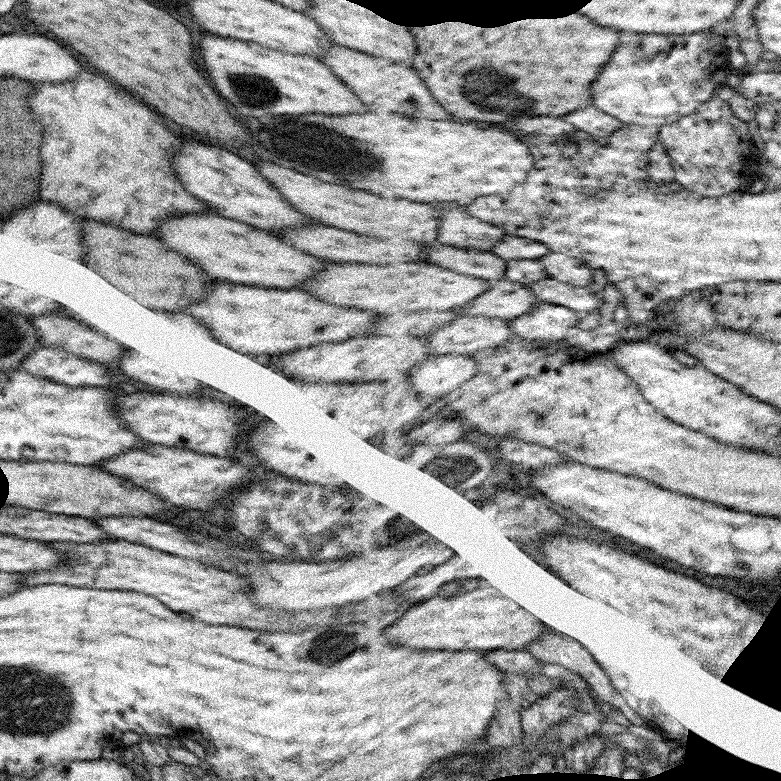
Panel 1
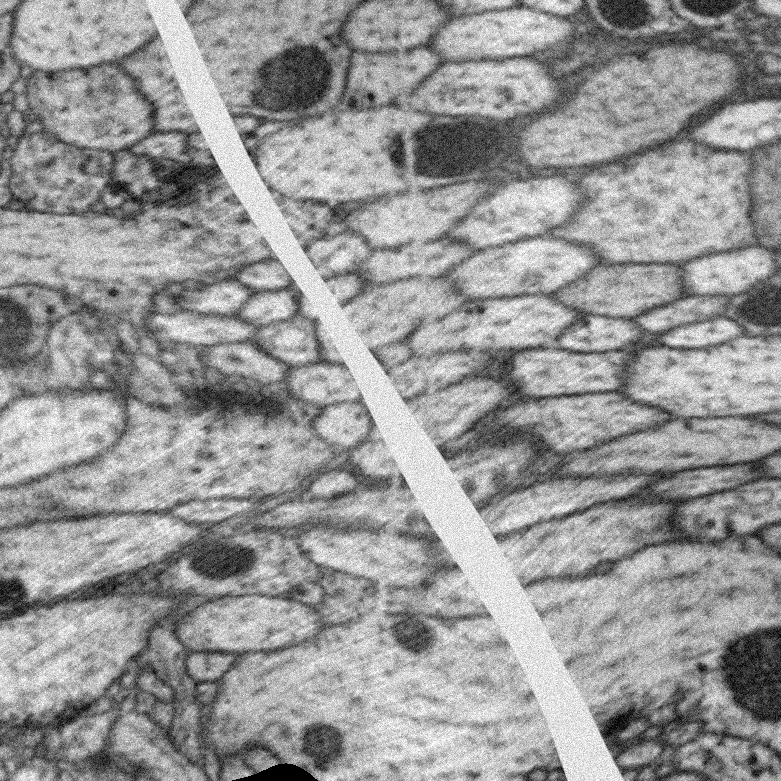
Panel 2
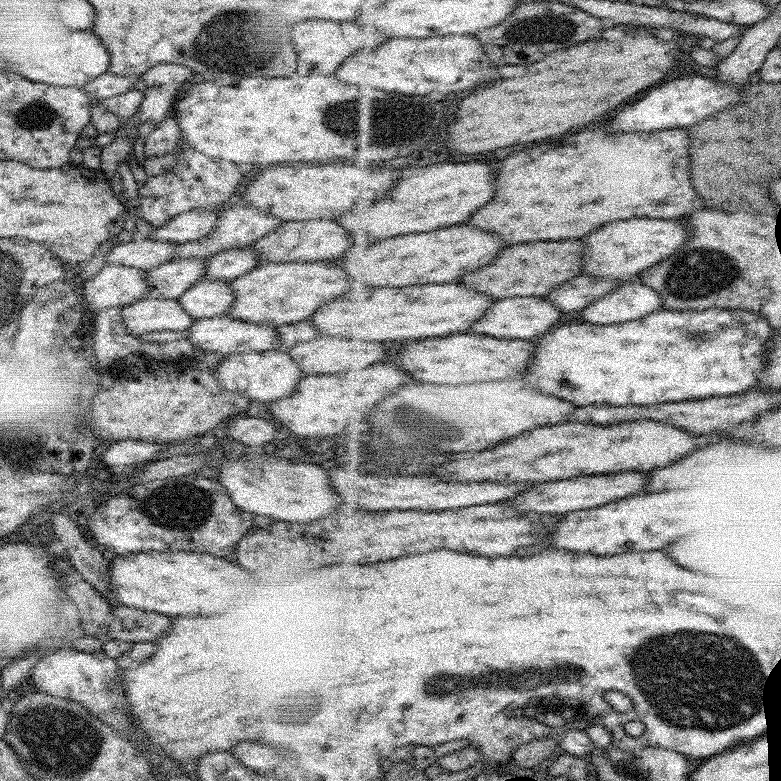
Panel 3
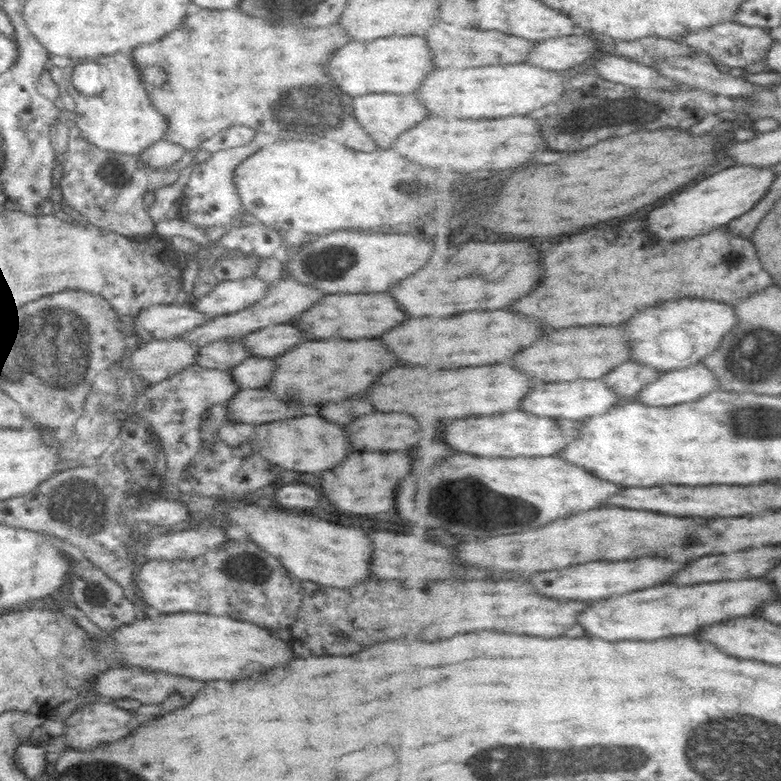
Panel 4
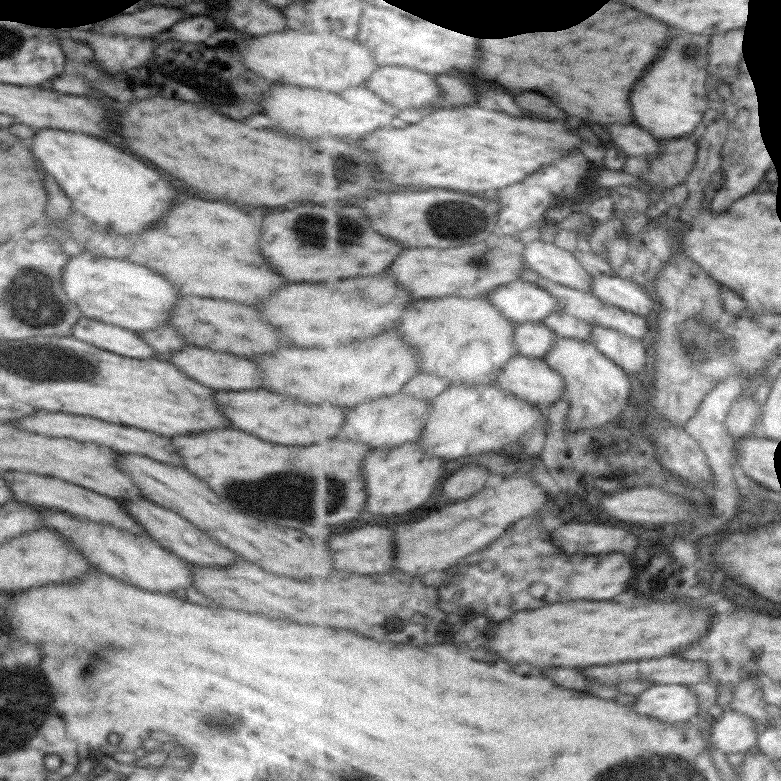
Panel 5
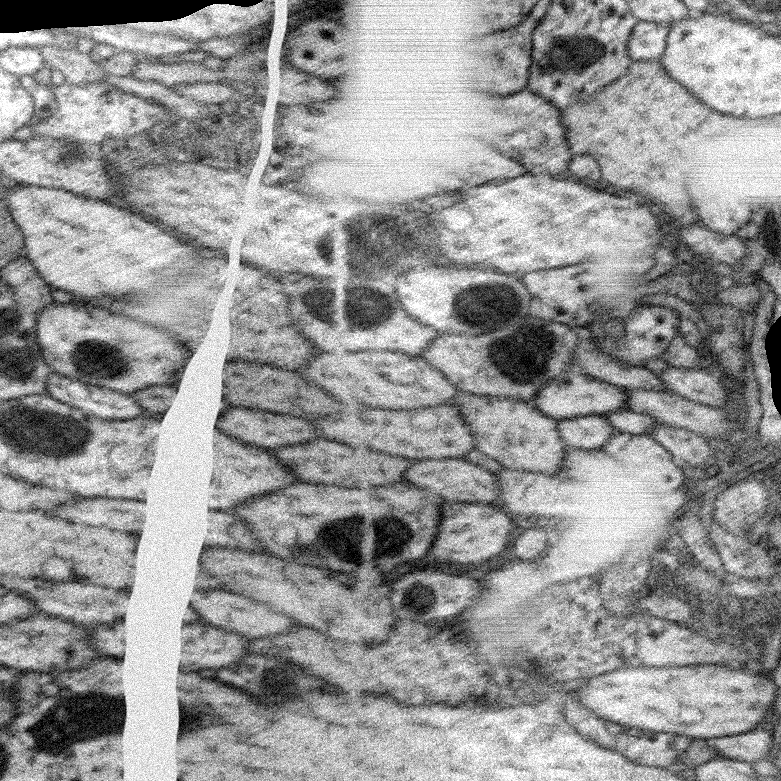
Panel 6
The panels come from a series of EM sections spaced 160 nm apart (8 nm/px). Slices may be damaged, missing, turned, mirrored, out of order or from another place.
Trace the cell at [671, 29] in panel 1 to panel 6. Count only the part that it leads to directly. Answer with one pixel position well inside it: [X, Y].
[733, 68]

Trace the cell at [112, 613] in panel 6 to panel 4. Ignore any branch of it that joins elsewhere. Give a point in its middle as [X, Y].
[757, 563]

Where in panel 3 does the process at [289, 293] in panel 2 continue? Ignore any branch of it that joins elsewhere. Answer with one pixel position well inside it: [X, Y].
[167, 282]

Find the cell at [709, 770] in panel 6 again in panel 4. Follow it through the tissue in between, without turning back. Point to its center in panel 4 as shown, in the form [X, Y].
[98, 724]

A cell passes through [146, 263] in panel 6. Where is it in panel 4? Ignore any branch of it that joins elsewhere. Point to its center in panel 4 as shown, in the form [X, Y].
[717, 202]

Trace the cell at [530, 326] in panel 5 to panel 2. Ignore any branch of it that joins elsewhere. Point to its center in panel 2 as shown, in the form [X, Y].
[294, 342]

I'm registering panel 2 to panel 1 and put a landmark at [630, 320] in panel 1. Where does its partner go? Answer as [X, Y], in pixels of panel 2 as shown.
[167, 343]

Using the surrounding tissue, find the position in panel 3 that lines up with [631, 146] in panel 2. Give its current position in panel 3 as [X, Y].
[597, 120]

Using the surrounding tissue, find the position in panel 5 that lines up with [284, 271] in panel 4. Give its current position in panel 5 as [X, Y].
[483, 228]

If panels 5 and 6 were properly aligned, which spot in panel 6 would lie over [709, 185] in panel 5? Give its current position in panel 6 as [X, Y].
[752, 270]

